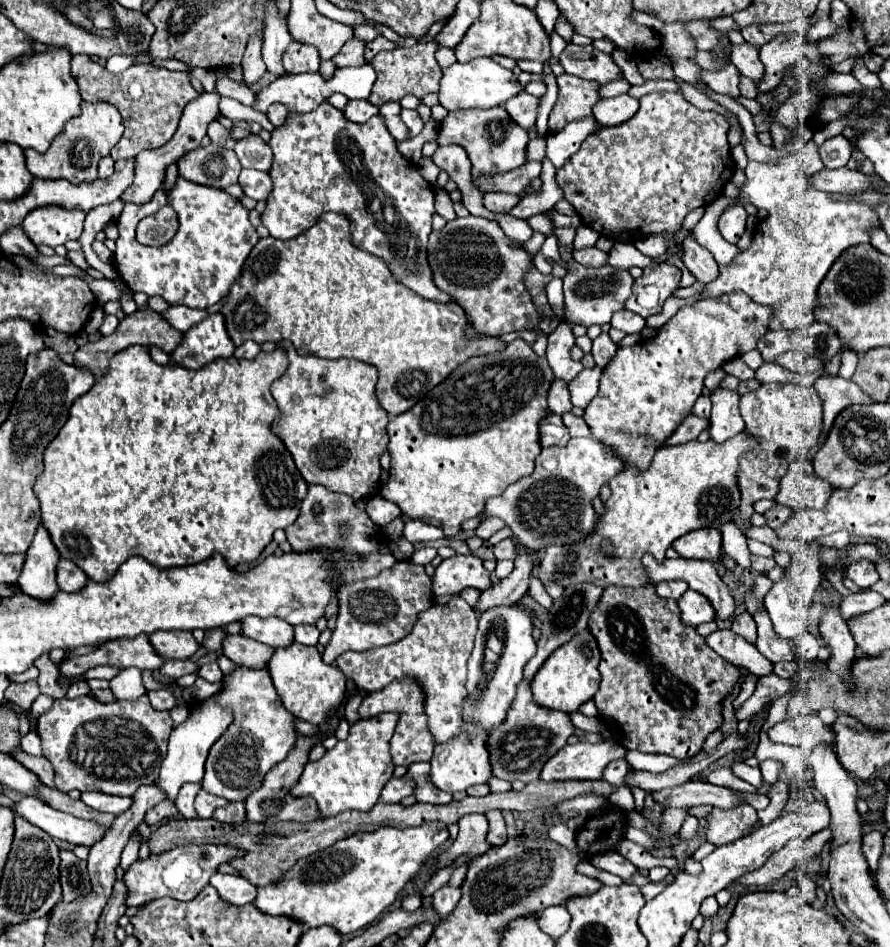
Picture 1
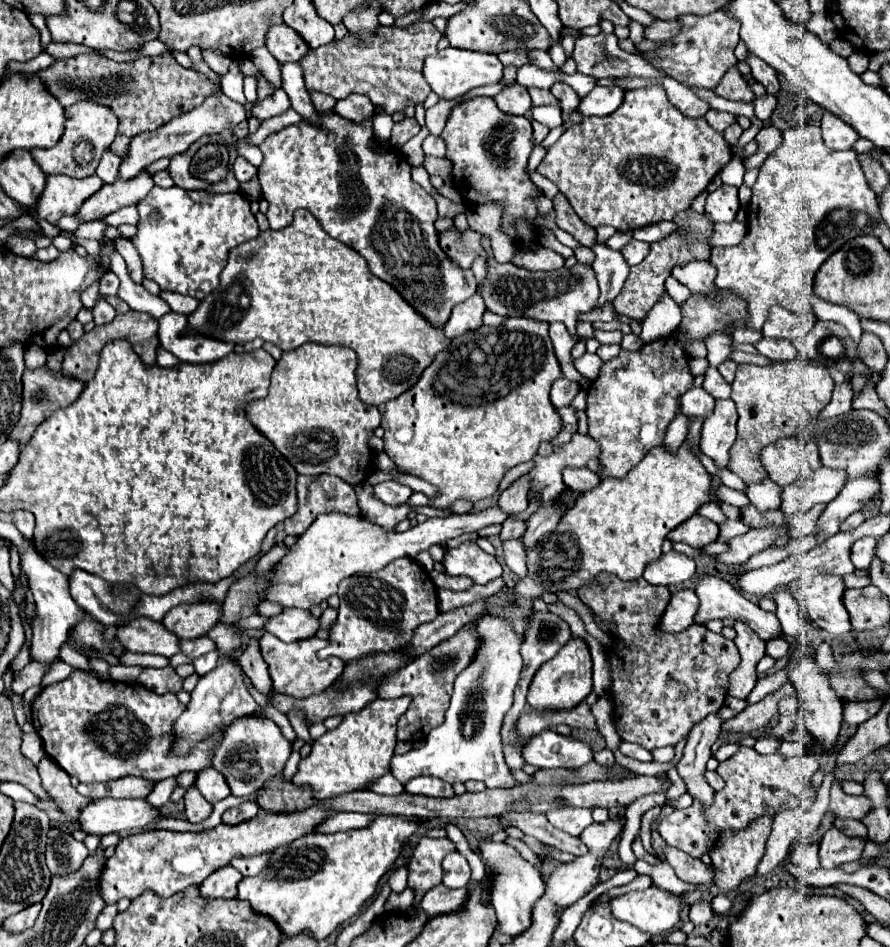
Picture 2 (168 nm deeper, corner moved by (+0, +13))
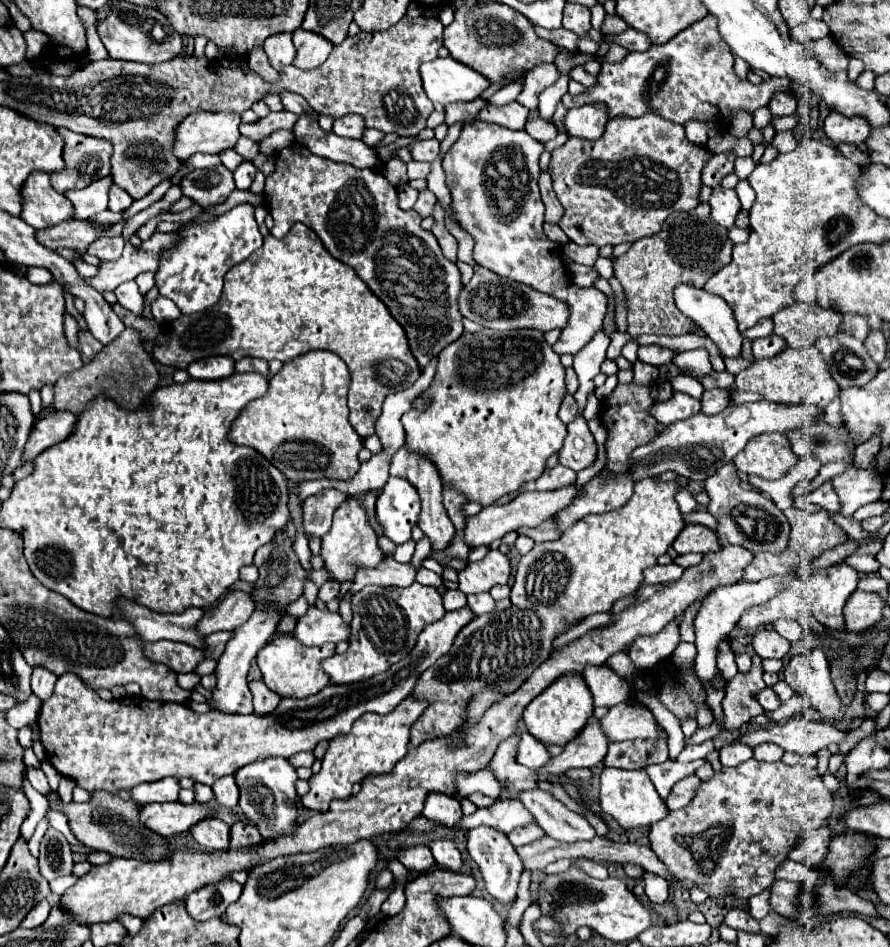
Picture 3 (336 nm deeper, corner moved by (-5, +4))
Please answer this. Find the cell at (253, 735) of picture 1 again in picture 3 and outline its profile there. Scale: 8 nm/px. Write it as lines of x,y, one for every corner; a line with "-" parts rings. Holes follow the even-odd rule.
267,757
265,761
249,763
235,773
235,781
239,787
239,807
247,815
247,819
261,831
263,839
275,839
277,835
293,833
297,819
297,809
295,809
297,771
289,763
289,759

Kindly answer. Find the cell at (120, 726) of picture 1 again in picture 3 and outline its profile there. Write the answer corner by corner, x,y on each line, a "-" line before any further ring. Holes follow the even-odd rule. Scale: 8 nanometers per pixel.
463,607
459,611
449,611
441,621
435,621
433,625
427,625
413,651
401,659
397,665
391,665
385,673
371,677
369,681
349,683
349,685
329,685
321,693
305,699
281,699
279,707
269,715
223,715
223,713
195,713
187,705
177,703
161,703
161,701
149,701
143,697
123,697
113,701
103,701
93,689
89,689
81,677
75,673
65,673
57,679
55,691
49,699
43,701
37,727
39,737
45,747
47,761
65,777
73,779
79,787
87,791
105,789
109,793
119,793
121,789
133,789
139,783
151,783
159,781
163,777
189,777
203,785
213,785
223,775
233,775
239,767
257,761
259,757
279,755
279,757
291,757
299,751
313,751
315,745
323,739
333,739
341,733
349,733
353,721
357,721
365,713
389,713
395,705
405,699
417,677
431,667
443,653
449,651
453,645
455,635
473,619
473,611
469,607

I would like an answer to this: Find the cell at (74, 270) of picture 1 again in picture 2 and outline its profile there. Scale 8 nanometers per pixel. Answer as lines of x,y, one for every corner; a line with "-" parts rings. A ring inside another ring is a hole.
96,282
92,286
88,287
82,294
80,294
80,299
83,303
83,306
89,309
94,307
97,300
101,298
99,294
100,283

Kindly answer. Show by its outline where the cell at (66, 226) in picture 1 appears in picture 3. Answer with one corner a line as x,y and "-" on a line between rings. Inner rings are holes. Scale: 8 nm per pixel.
111,177
99,179
91,183
85,189
75,189
69,193
63,193
73,203
73,217
75,219
87,219
91,215
97,215
107,209
107,191
111,187

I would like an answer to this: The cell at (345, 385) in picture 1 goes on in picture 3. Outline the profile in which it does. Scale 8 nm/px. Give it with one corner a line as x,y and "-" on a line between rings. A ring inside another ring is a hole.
309,351
287,361
269,381
267,395
241,411
229,439
263,453
293,485
315,479
349,481
359,471
357,455
363,449
363,439
349,423
349,381
349,367
331,351

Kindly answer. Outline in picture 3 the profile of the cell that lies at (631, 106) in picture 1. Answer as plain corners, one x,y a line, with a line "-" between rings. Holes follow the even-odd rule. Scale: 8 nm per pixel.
583,105
567,111
565,127
569,135
597,139
605,133
605,125
609,121
609,109
605,105

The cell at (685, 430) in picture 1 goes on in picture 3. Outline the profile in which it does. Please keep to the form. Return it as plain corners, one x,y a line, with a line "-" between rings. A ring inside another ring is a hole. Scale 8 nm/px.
711,389
705,391
701,397
701,413
703,415
717,415
729,405
729,391
727,389

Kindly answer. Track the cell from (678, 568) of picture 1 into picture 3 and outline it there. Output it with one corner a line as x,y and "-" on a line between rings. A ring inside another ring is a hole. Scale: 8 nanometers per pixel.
757,629
753,635
753,649
757,655
761,655
763,659
773,657
773,659
781,659
789,653
789,641
785,641
775,629

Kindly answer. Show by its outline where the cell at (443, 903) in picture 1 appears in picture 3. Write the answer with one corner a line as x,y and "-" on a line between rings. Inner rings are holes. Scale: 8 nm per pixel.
447,839
433,841
429,847
431,847
431,853
433,853
433,857
439,865
443,865
443,867
455,871
455,873
461,871
463,857
461,857
461,853
459,853
459,849
455,847
453,841
447,841

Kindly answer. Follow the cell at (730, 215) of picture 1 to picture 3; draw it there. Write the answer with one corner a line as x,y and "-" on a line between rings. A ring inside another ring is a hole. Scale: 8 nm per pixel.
713,189
711,197
709,197
709,205
711,205
711,217
713,221
717,221
723,227
733,227
737,213
741,211
741,203
737,199
737,193
733,189

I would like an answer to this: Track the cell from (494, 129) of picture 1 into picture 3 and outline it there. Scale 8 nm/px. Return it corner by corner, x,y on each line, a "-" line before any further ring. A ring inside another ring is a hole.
475,119
471,123
463,125
459,139
445,153
443,171
447,175
447,187
453,197
455,217
461,223
461,227
467,229
475,237
473,259
497,275
509,277
509,279
525,283
537,291
549,293
561,301
567,301
571,305
571,319
565,325
565,329
561,331
559,341
553,345
553,351
559,355
563,355
563,353
575,355
601,329
605,313
607,313
607,297
595,287
585,289
585,287
573,285
565,271
565,265
561,261
559,247
553,241
549,241
547,235
543,233
545,207
541,205
541,193
537,189
537,177
541,175
539,157
543,151
545,151
543,143
529,137
529,133
525,133
525,129
511,131
511,129
499,127
499,125

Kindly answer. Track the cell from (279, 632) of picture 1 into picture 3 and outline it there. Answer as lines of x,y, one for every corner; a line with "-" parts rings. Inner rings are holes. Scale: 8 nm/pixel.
317,607
307,609
303,617
297,619
297,627
293,637
301,641
301,645
323,645
323,643
339,643
349,639
349,627
343,623
339,613
331,613
329,609
321,611

